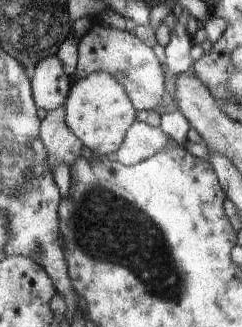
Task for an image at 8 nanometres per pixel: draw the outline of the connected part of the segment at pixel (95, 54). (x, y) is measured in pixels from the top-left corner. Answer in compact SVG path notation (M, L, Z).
M93 19L89 31L78 42L78 63L74 72L75 79L84 79L97 71L109 73L120 81L125 92L128 93L133 106L137 110L154 110L161 102L163 94L163 68L153 54L153 50L141 42L137 36L125 30L103 25L99 20Z

